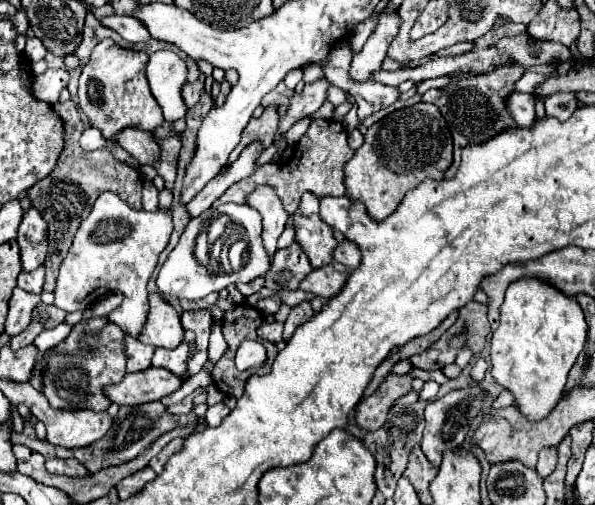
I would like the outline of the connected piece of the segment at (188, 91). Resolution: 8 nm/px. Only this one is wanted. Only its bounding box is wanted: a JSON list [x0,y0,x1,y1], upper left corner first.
[182,74,204,108]

